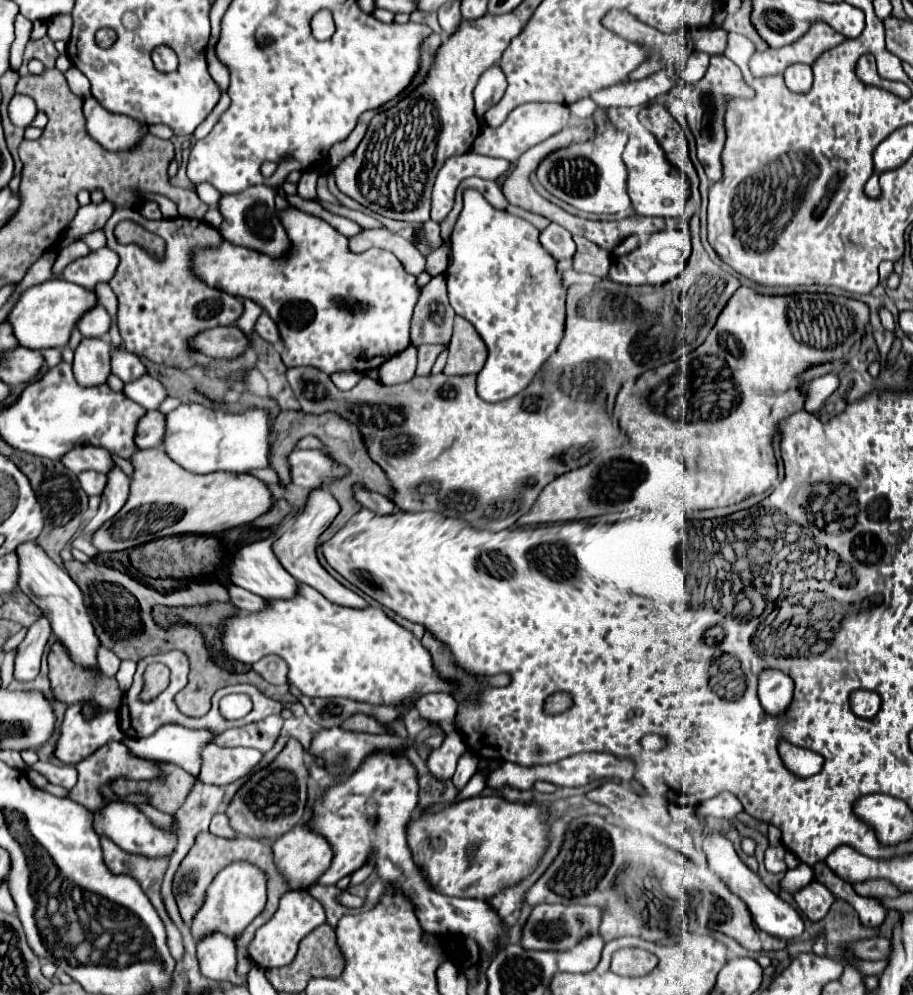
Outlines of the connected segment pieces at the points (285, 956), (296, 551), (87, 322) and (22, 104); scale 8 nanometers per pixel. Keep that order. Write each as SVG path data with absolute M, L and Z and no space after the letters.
M299 889L289 891L281 897L277 913L263 927L257 929L257 933L249 945L249 955L263 969L289 965L295 959L299 941L323 923L325 923L325 909L323 909L323 905L319 905L319 901L315 897L309 895L309 891L299 891Z
M323 487L311 489L309 495L305 497L305 505L303 511L299 515L295 515L293 527L289 531L285 531L275 543L273 543L273 553L277 555L279 563L299 581L299 583L307 583L311 587L315 587L323 597L327 597L329 601L343 605L343 607L353 607L353 609L363 609L367 603L363 601L363 597L359 597L357 593L353 593L351 589L343 587L337 579L333 579L317 561L315 555L315 547L317 547L317 539L319 535L325 531L327 525L331 525L331 521L337 517L339 513L339 503L335 503L335 497L325 491Z
M101 305L93 307L77 321L77 329L81 331L83 337L107 337L109 325L111 325L111 319Z
M13 95L7 111L9 111L9 119L15 127L27 127L37 115L35 101L27 95Z

